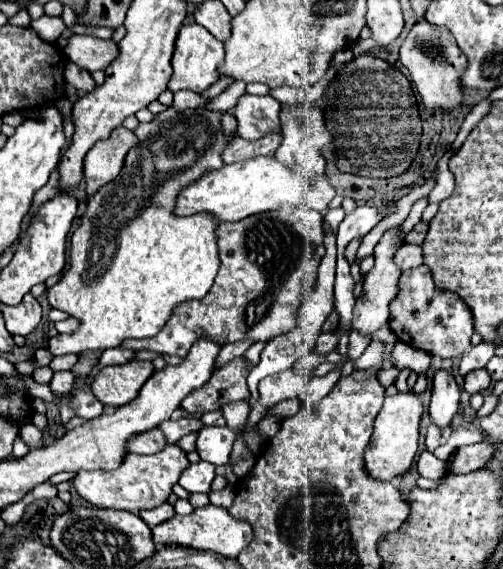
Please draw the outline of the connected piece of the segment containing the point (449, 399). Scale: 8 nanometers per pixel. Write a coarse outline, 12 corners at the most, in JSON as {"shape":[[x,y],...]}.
{"shape":[[437,370],[429,416],[447,428],[459,408],[459,386],[451,372]]}

